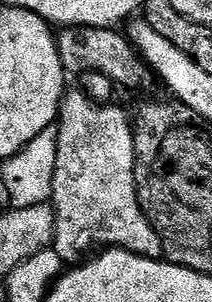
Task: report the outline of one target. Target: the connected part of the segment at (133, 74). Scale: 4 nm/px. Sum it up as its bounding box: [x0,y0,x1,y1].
[55,28,155,92]

